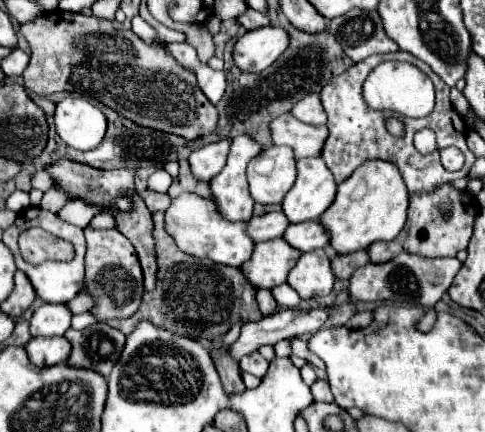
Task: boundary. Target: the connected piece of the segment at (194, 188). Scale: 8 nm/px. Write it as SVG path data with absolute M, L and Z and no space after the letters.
M180 159L180 175L174 179L174 183L172 183L170 189L168 189L170 199L176 199L176 197L182 195L182 193L196 193L196 195L200 195L200 197L204 197L204 199L210 199L208 183L200 183L200 181L196 181L196 179L192 177L186 159Z

